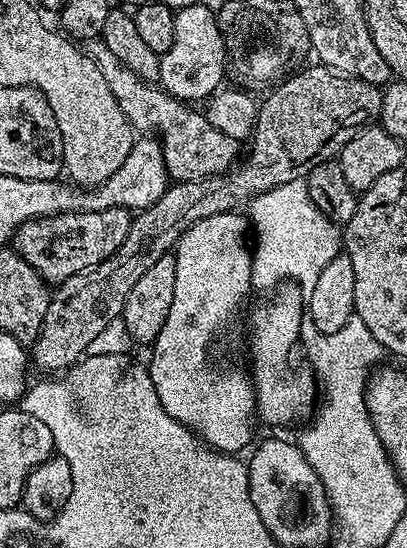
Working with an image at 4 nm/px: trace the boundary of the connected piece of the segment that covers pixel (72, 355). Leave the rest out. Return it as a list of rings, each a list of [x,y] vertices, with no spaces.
[[[324,65],[316,66],[309,67],[298,75],[290,74],[272,88],[274,91],[265,100],[260,100],[257,123],[253,126],[253,134],[248,140],[247,154],[244,158],[219,175],[206,175],[204,179],[192,179],[182,183],[174,182],[165,190],[163,197],[159,197],[159,201],[133,215],[133,224],[127,233],[127,241],[123,241],[123,245],[119,245],[119,249],[115,249],[115,253],[111,253],[107,261],[75,273],[62,283],[56,284],[47,305],[47,317],[43,317],[41,332],[31,344],[31,355],[32,358],[33,355],[37,358],[39,370],[49,371],[45,373],[61,373],[78,362],[86,354],[91,341],[110,325],[111,321],[122,318],[127,297],[131,289],[135,289],[135,281],[139,281],[139,277],[143,277],[143,273],[147,273],[147,269],[151,269],[151,265],[155,265],[159,257],[170,254],[183,237],[183,233],[191,229],[191,225],[203,223],[212,215],[240,208],[240,203],[241,206],[248,204],[249,200],[254,199],[259,193],[267,193],[279,185],[287,185],[287,181],[305,179],[311,173],[311,169],[315,169],[315,165],[340,156],[343,145],[347,145],[347,141],[351,141],[355,133],[359,133],[364,127],[374,126],[380,120],[383,91],[378,84],[343,75],[340,71],[332,71]]]

